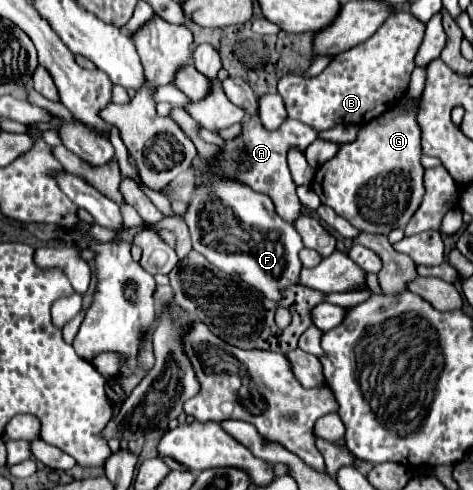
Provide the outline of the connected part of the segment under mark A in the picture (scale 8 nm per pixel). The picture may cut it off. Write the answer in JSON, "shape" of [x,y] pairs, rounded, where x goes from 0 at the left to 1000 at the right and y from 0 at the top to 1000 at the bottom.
{"shape":[[[526,237],[522,245],[510,249],[510,257],[514,257],[514,265],[501,282],[467,294],[471,327],[463,327],[463,351],[471,351],[471,359],[480,359],[488,367],[505,367],[510,376],[522,376],[539,392],[564,396],[577,408],[586,437],[603,453],[619,457],[636,437],[636,412],[624,396],[628,380],[624,380],[611,339],[607,339],[607,310],[615,302],[645,310],[645,302],[674,282],[674,265],[649,261],[649,253],[632,253],[632,245],[607,241],[586,265],[569,269],[556,261],[548,237]]]}

